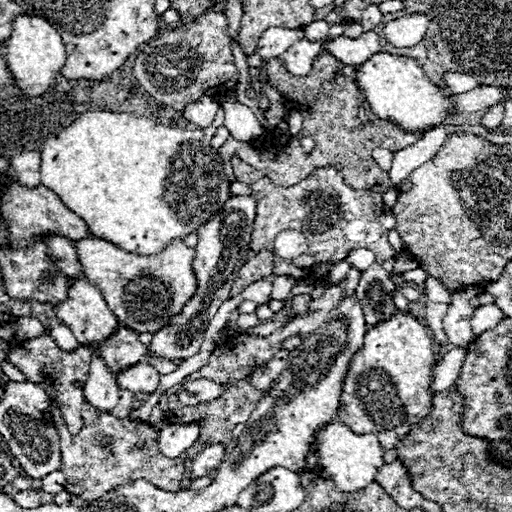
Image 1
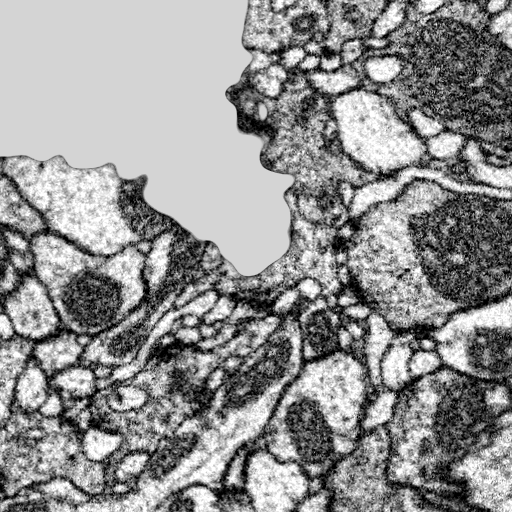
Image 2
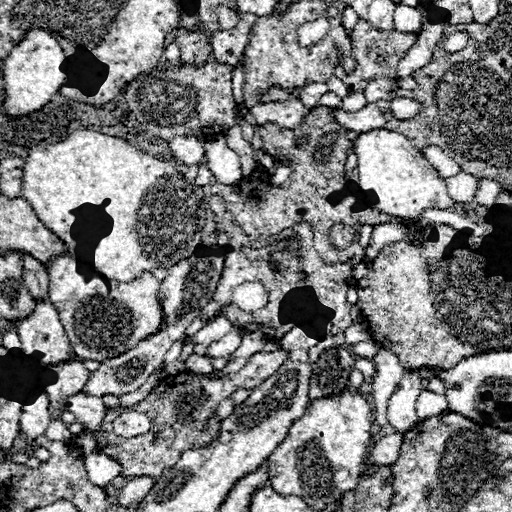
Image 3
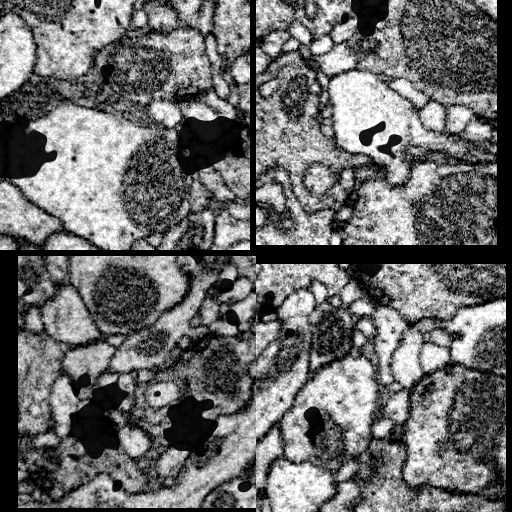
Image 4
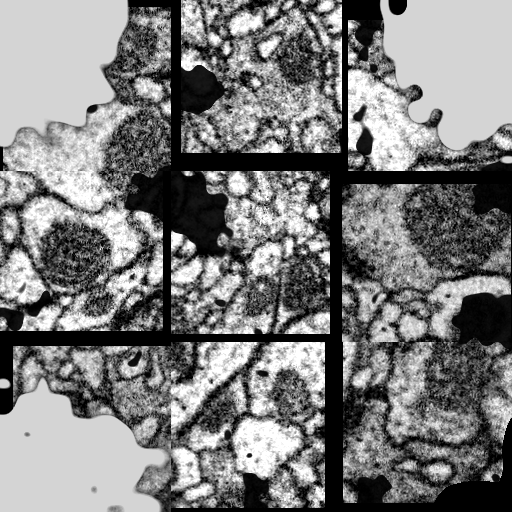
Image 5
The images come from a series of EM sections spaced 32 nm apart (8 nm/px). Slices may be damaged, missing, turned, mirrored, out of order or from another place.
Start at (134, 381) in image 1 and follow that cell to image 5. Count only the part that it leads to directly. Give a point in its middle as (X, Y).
(90, 363)

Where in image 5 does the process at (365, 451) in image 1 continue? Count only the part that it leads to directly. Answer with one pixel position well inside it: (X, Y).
(262, 445)

